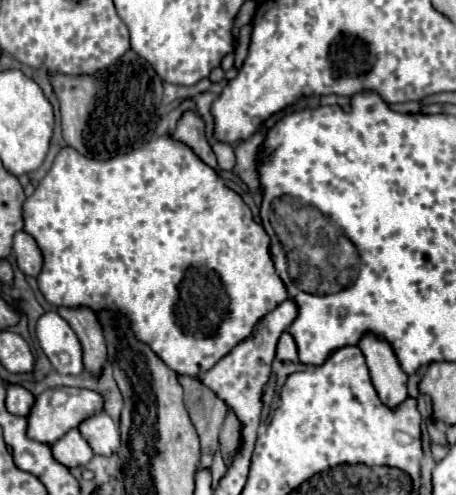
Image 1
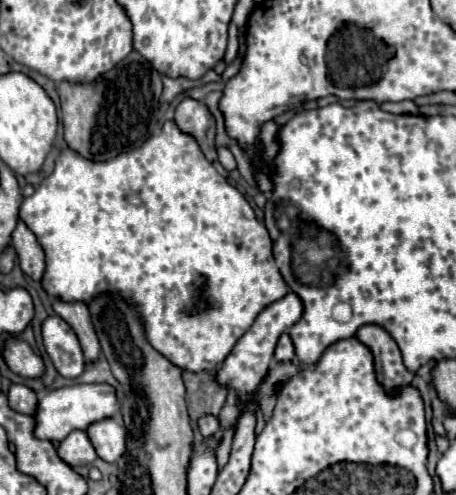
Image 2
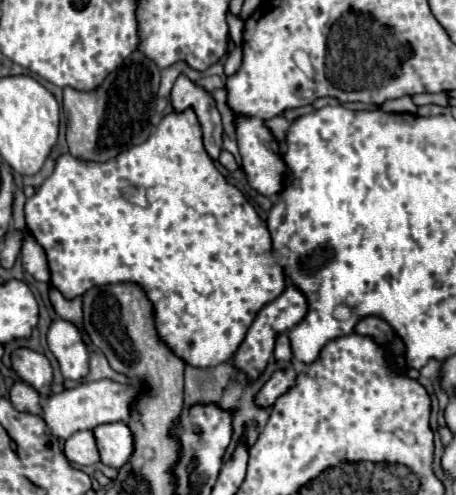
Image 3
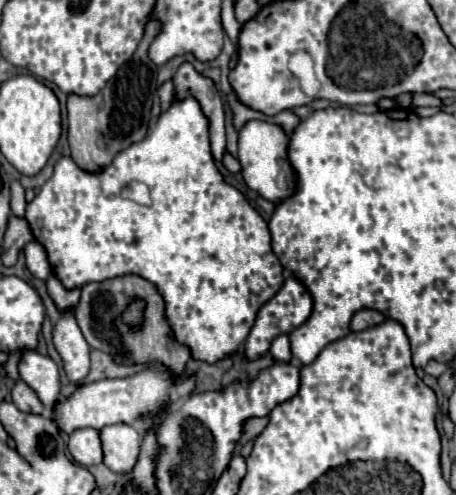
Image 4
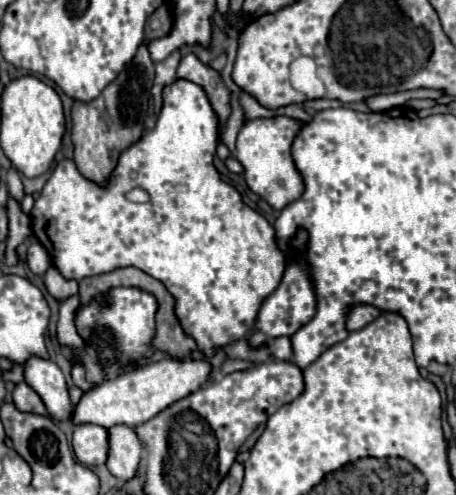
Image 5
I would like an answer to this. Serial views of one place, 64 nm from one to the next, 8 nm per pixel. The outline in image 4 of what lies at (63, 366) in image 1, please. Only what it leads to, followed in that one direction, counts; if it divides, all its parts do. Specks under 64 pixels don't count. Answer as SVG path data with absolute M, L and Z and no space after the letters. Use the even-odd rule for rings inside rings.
M72 312L60 316L52 332L52 344L62 358L64 372L70 382L82 382L90 370L88 342L84 340Z

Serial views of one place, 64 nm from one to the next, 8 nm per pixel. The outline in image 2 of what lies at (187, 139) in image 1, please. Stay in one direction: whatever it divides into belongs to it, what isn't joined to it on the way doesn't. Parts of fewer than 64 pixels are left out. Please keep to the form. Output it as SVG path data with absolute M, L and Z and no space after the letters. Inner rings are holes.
M184 100L176 108L174 122L184 134L190 134L200 150L204 152L206 160L216 162L216 146L214 146L214 118L202 102Z

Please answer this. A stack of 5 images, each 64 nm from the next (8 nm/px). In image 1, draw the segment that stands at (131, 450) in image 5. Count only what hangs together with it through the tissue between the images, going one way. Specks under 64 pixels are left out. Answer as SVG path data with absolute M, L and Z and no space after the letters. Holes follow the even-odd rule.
M96 412L96 416L88 416L88 420L84 420L84 424L78 426L78 430L96 454L110 456L118 450L118 424L106 412Z

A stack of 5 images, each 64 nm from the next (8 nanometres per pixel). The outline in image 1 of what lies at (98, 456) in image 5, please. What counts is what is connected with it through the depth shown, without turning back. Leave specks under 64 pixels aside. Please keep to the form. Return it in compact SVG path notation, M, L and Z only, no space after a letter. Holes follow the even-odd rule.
M72 428L56 444L52 444L52 456L66 468L76 468L86 466L94 456L94 452L88 446L88 442L80 436L80 432Z

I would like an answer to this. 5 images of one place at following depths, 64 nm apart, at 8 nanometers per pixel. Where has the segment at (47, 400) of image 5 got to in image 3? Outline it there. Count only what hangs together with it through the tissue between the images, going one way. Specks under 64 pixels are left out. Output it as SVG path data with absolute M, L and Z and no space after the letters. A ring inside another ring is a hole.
M18 348L10 356L14 372L34 386L42 396L50 392L50 382L52 382L52 366L44 354L38 354L30 348Z

